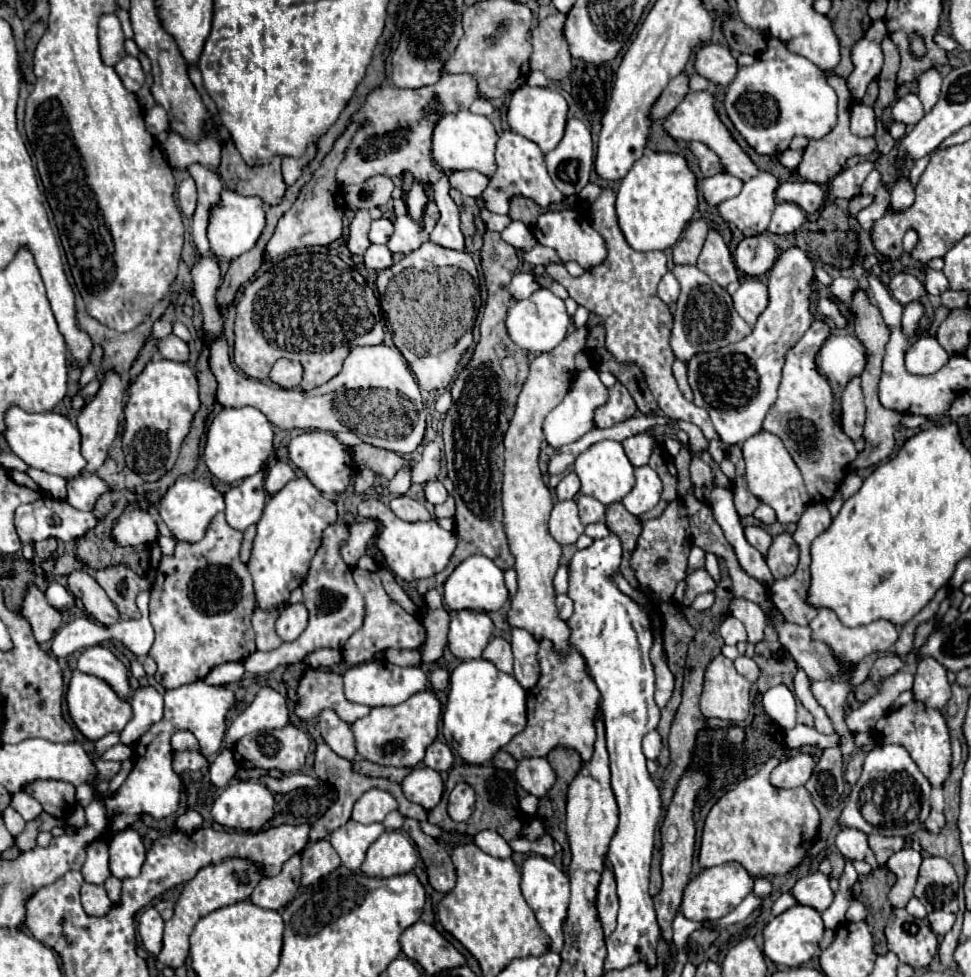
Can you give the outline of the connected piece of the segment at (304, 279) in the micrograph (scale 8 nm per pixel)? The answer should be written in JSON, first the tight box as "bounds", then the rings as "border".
{"bounds":[235,254,383,390],"border":[[[295,254],[279,260],[263,276],[249,282],[243,290],[241,302],[237,302],[235,314],[235,364],[243,368],[259,368],[259,362],[277,362],[279,358],[299,360],[305,368],[303,390],[313,390],[331,378],[335,378],[343,360],[353,346],[375,346],[383,344],[383,314],[373,290],[367,286],[363,276],[347,266],[339,256],[331,254]]]}

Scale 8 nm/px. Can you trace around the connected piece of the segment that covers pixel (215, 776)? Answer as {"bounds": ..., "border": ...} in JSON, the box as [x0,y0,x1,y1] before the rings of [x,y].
{"bounds":[209,748,237,788],"border":[[[227,748],[219,752],[219,756],[213,760],[213,764],[209,768],[211,782],[219,788],[227,786],[229,780],[235,776],[235,772],[237,772],[237,762],[235,762],[231,750],[227,750]]]}

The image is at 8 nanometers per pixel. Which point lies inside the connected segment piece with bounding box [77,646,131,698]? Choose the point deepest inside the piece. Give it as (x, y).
(99, 661)

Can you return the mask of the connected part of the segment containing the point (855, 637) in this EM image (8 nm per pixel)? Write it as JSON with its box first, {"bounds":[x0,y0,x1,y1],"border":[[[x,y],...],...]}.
{"bounds":[809,608,899,666],"border":[[[819,608],[817,616],[813,618],[813,622],[809,624],[815,638],[823,638],[823,642],[827,642],[831,646],[831,650],[835,650],[835,656],[843,662],[843,666],[851,666],[855,662],[859,662],[861,658],[865,658],[867,654],[873,654],[873,652],[883,652],[883,650],[891,650],[893,644],[897,642],[899,638],[899,628],[889,622],[889,620],[877,620],[877,622],[871,622],[867,626],[857,626],[857,628],[849,628],[845,626],[837,614],[829,608]]]}

